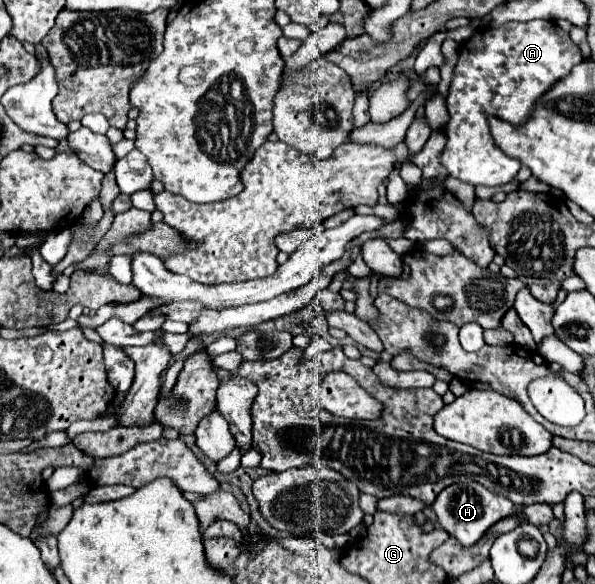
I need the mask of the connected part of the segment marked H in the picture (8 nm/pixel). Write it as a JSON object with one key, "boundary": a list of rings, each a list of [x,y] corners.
{"boundary":[[[470,479],[456,481],[454,485],[450,485],[444,491],[440,491],[440,495],[436,497],[436,501],[432,503],[432,509],[438,515],[440,527],[450,537],[458,539],[462,547],[474,545],[486,533],[486,529],[490,529],[500,519],[512,517],[512,515],[520,513],[520,509],[514,503],[506,501],[506,497],[490,493],[486,487],[482,487],[482,485],[478,485],[476,481],[470,481]]]}

